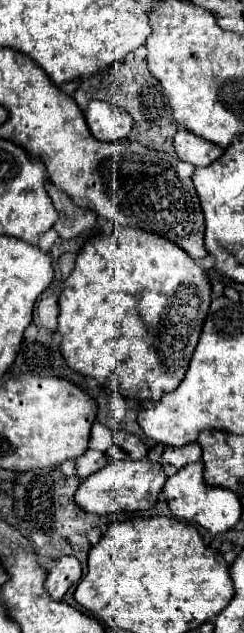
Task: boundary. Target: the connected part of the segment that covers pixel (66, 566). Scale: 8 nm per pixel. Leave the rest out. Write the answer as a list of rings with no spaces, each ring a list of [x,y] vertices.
[[[62,556],[58,562],[48,570],[46,578],[46,590],[52,598],[62,600],[64,594],[72,584],[76,584],[82,576],[82,566],[76,556]]]

